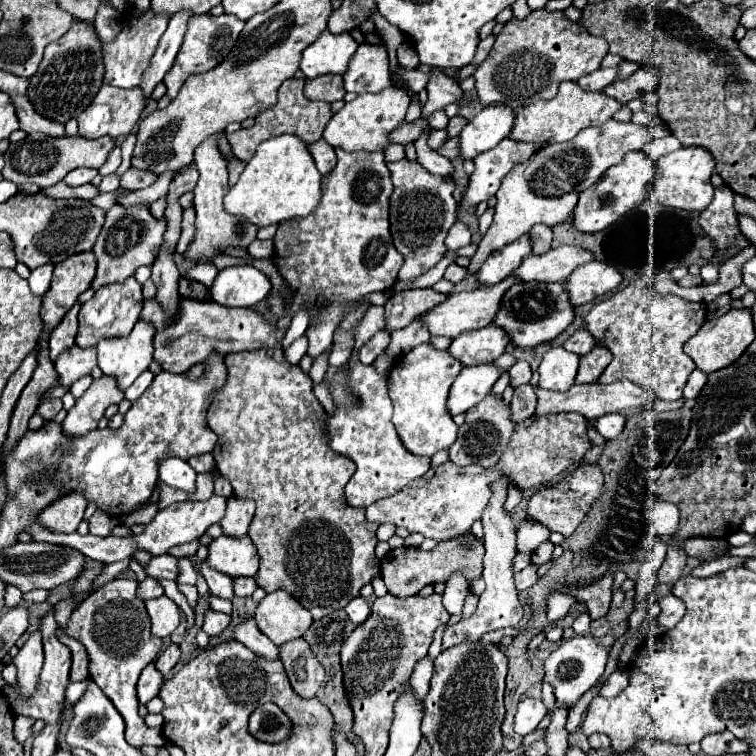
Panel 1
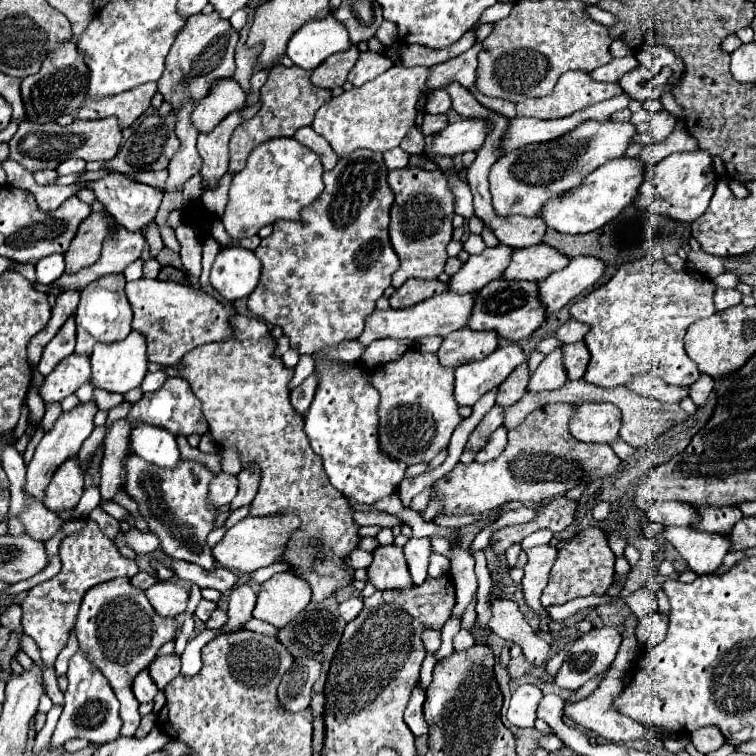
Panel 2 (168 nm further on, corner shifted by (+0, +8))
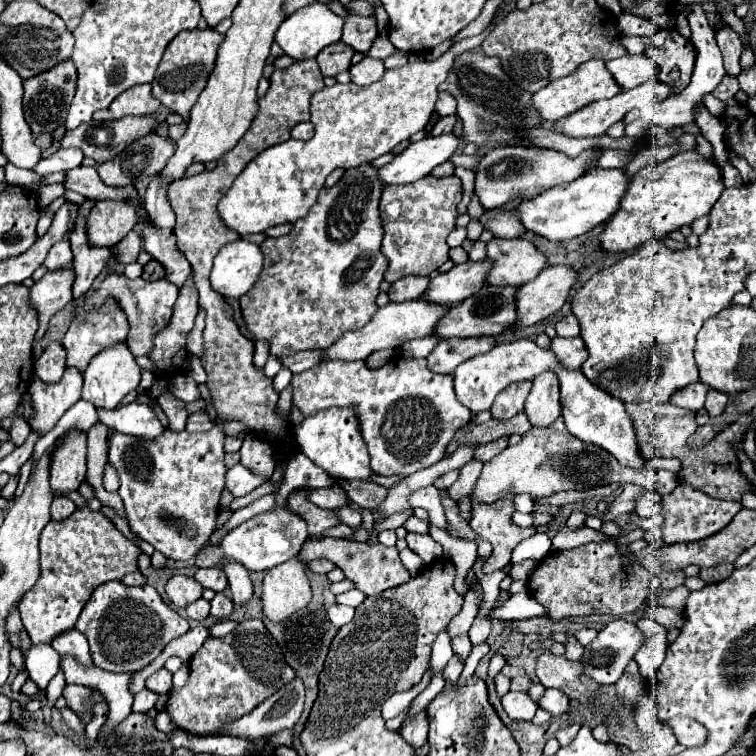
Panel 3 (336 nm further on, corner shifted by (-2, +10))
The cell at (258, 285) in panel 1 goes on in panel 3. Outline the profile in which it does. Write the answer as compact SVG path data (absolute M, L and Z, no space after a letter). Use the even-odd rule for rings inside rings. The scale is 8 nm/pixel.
M238 239L224 245L210 273L212 289L224 297L242 297L252 289L264 261L256 243Z

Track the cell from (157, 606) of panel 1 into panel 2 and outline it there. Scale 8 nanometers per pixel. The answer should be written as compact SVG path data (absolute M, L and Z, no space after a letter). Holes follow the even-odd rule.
M160 581L154 587L146 589L146 597L156 609L158 615L164 617L176 617L178 613L186 611L190 593L184 585L172 583L172 581Z

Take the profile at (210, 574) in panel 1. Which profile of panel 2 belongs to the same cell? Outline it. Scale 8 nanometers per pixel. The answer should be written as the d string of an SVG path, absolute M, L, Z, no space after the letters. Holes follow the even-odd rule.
M140 455L126 457L124 491L138 503L138 511L148 523L148 529L158 537L160 549L180 561L196 563L202 569L214 569L214 557L206 543L208 533L214 529L218 509L208 503L208 483L214 473L198 461L180 459L174 469L164 469L146 463Z

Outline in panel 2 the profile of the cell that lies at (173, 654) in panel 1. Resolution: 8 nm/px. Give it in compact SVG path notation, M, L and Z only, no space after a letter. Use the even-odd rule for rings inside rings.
M170 653L170 655L166 655L166 657L156 657L156 659L150 663L148 673L150 673L150 677L154 679L156 687L158 687L160 691L164 691L164 687L180 673L180 657L174 655L174 653Z

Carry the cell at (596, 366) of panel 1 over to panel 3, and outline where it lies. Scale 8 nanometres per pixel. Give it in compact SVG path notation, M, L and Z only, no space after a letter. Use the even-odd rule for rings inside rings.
M556 337L556 339L552 339L550 349L556 353L560 365L564 365L566 369L580 369L582 363L588 359L586 345L580 337L574 337L574 339Z

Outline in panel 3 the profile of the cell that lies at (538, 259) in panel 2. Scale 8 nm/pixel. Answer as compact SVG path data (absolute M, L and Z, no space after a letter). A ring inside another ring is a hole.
M492 239L486 251L494 261L486 279L490 285L524 285L548 265L548 257L528 239Z

